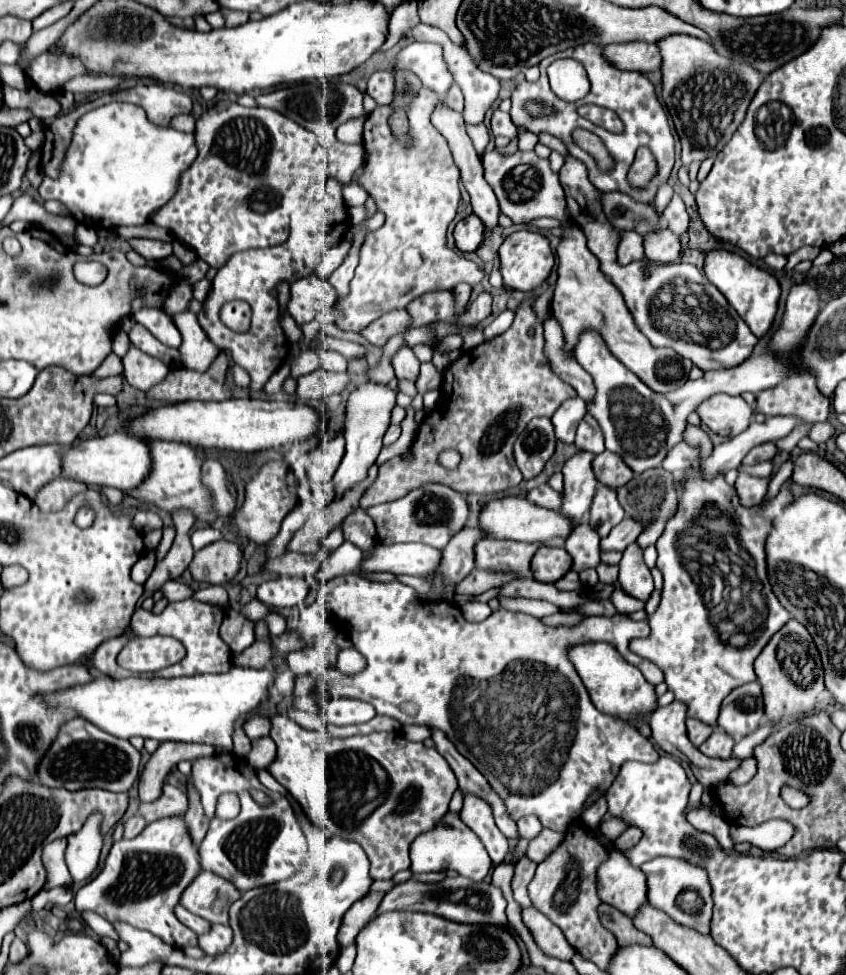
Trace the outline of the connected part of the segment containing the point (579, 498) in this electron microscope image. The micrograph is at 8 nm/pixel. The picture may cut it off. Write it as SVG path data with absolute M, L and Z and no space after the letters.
M578 453L566 461L564 475L564 491L562 491L562 507L558 513L572 519L572 523L582 523L584 515L588 515L592 497L596 493L596 477L592 473L592 453Z

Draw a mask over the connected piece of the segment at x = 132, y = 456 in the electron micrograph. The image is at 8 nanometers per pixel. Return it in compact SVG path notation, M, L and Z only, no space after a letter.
M112 433L106 437L90 437L74 447L64 449L62 457L62 477L72 477L74 481L98 487L116 487L120 491L138 487L150 471L148 447L126 433Z

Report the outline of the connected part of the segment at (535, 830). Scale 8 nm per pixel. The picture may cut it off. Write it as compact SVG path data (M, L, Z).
M528 815L528 817L522 817L522 819L518 821L518 829L520 829L520 835L530 841L530 839L538 837L544 827L540 825L540 819L538 819L536 815Z

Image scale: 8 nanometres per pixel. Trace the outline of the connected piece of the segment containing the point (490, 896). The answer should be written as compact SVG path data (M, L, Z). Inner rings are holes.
M454 877L454 879L442 879L438 883L420 883L414 879L408 879L404 883L394 885L380 903L380 909L376 915L386 911L420 911L420 913L434 913L450 921L458 923L494 923L494 925L506 925L506 899L502 897L502 891L494 887L492 883L480 881L468 881L466 877Z

